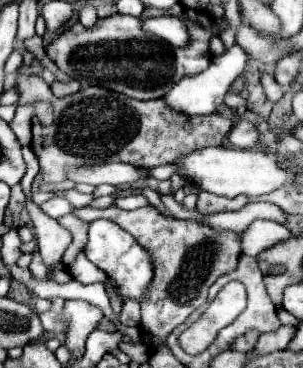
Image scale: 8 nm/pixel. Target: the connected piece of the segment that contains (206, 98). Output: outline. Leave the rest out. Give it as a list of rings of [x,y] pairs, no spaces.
[[[234,42],[232,48],[224,56],[212,60],[208,70],[180,78],[172,86],[172,90],[162,96],[162,100],[166,102],[166,106],[170,106],[172,110],[182,112],[182,114],[198,114],[198,116],[200,114],[214,114],[224,104],[224,96],[226,96],[230,84],[236,80],[236,76],[240,76],[244,72],[246,62],[248,62],[248,54]]]

